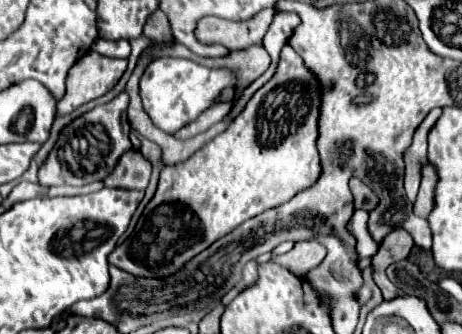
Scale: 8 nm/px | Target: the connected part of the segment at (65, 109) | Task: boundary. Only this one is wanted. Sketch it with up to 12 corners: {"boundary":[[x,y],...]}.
{"boundary":[[88,51],[68,71],[56,117],[108,93],[126,59]]}

